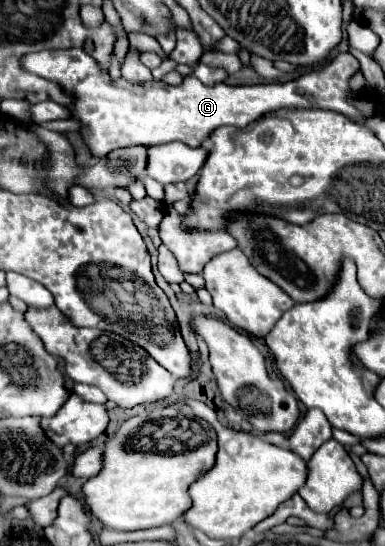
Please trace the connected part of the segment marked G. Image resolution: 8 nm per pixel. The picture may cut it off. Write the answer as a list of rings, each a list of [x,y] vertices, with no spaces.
[[[81,48],[29,54],[23,58],[23,68],[61,84],[77,96],[71,108],[73,118],[83,122],[81,136],[99,158],[117,148],[157,146],[173,140],[197,148],[207,144],[211,132],[219,126],[245,128],[263,114],[277,112],[281,108],[323,108],[341,112],[357,122],[367,120],[363,112],[349,102],[349,80],[359,72],[359,62],[347,52],[337,54],[331,62],[325,62],[317,70],[311,70],[291,82],[253,86],[229,86],[223,82],[207,86],[191,76],[187,76],[179,86],[169,86],[161,80],[151,80],[141,86],[131,84],[125,78],[111,80],[111,76],[103,74],[101,68],[97,68],[97,62],[93,62],[93,58]]]

